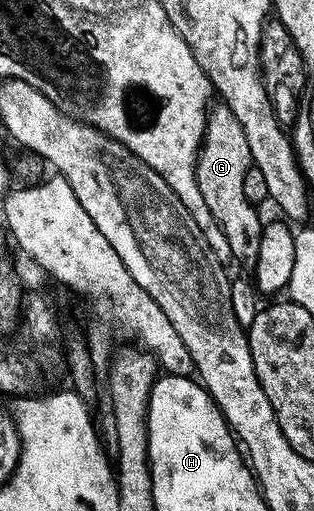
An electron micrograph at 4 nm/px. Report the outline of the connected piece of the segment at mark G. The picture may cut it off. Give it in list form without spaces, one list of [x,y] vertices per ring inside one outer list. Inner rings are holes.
[[[223,104],[215,106],[208,111],[201,149],[197,152],[199,192],[203,194],[203,204],[207,204],[207,212],[211,212],[215,224],[219,224],[219,232],[223,232],[228,253],[233,253],[247,268],[253,268],[259,256],[263,219],[257,215],[258,207],[249,202],[243,192],[243,179],[253,165],[251,148],[247,148],[247,136],[243,136],[243,128],[239,128],[239,120],[235,120],[231,108]]]

